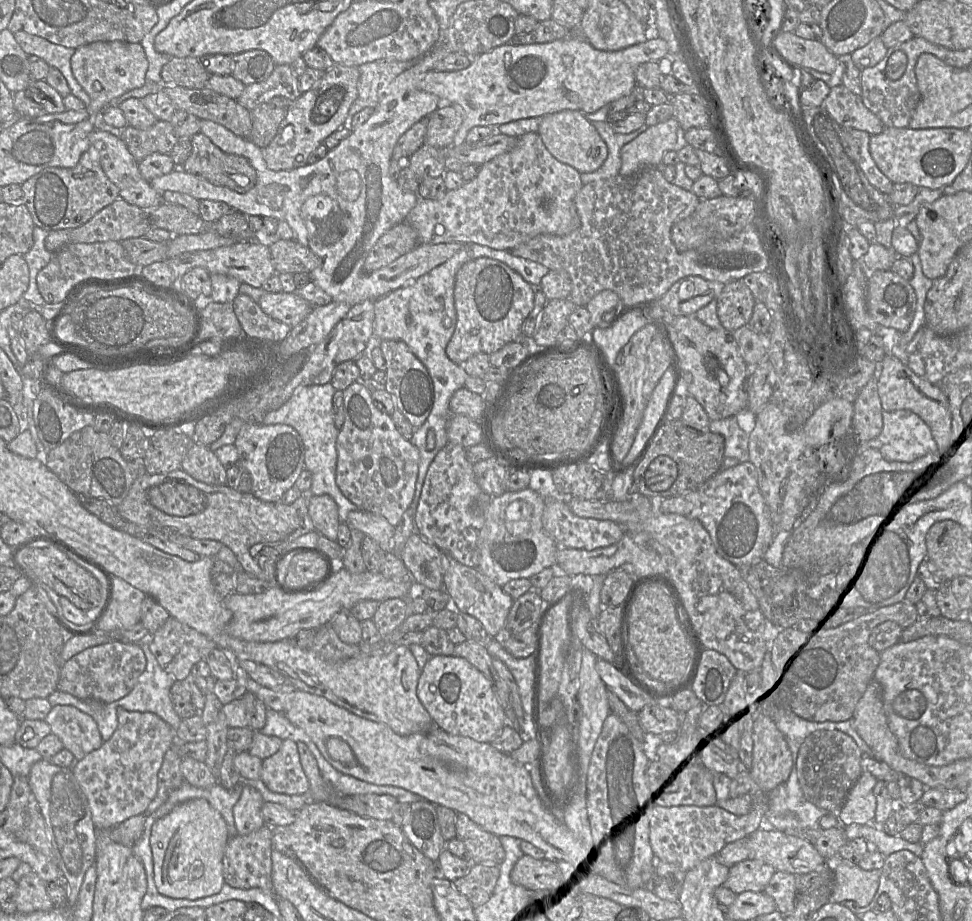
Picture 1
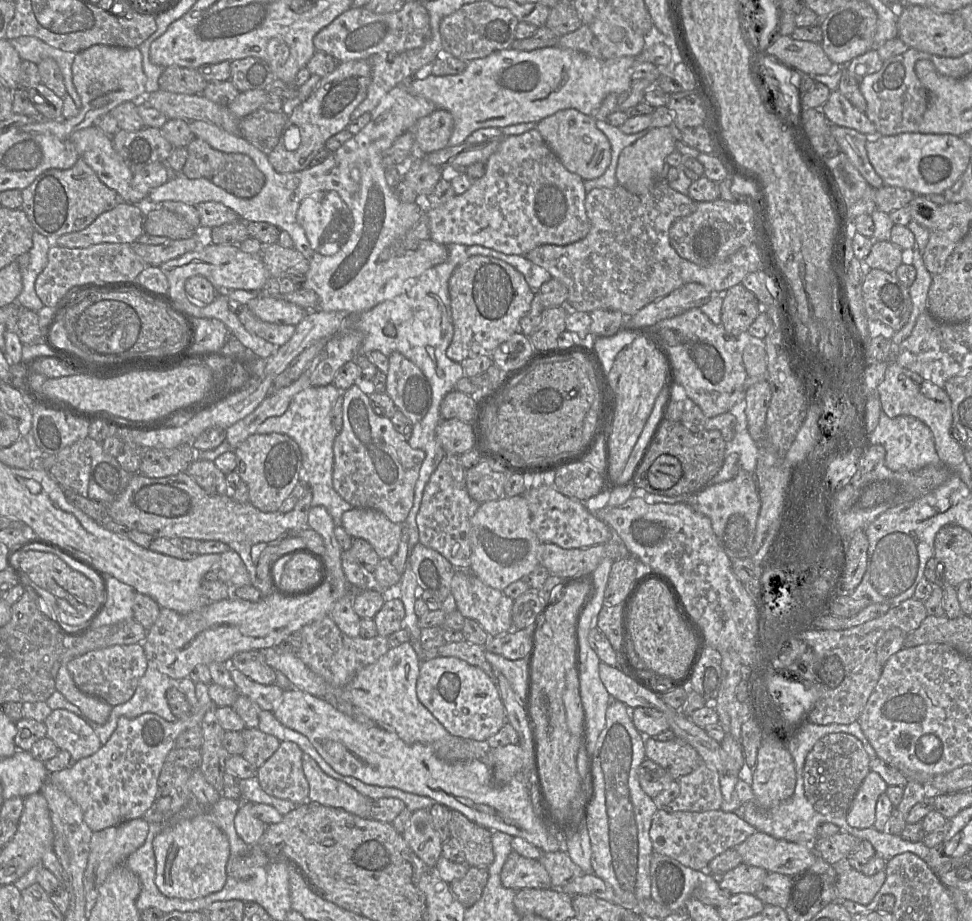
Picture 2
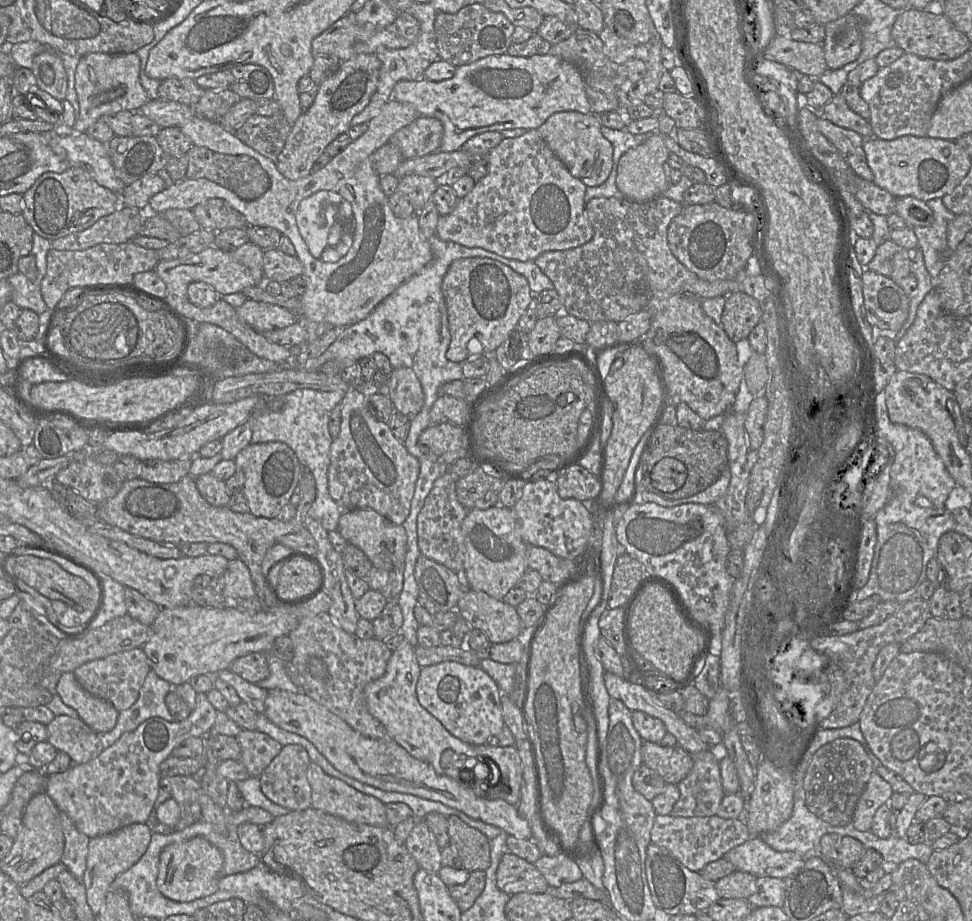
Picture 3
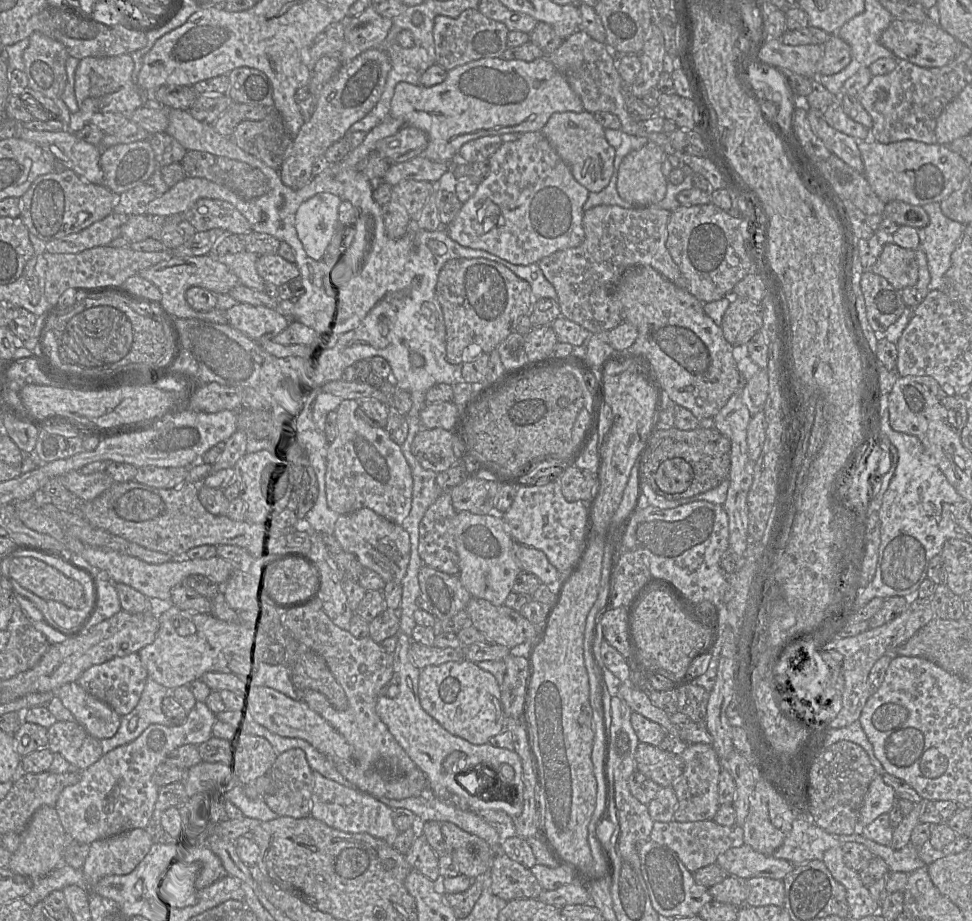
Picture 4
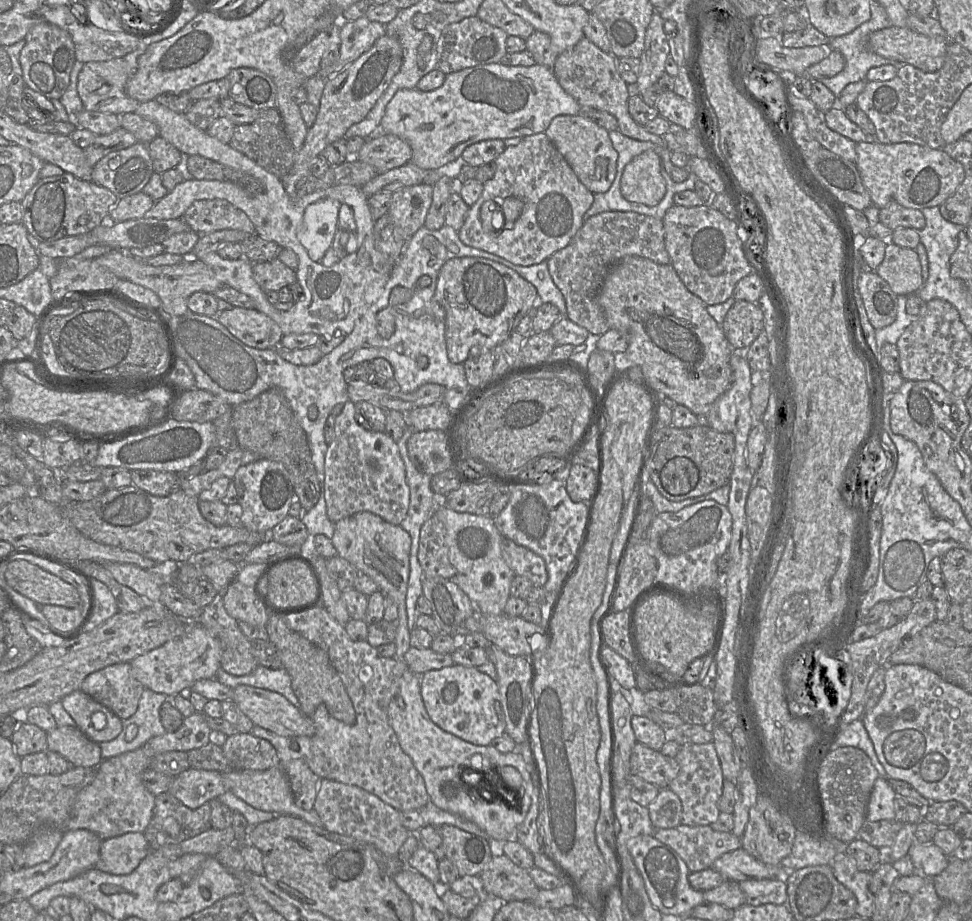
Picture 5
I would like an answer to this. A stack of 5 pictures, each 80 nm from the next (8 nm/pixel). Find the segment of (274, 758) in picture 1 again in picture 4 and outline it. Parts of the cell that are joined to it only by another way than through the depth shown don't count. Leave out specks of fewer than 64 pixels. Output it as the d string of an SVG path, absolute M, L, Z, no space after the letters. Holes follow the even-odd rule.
M291 748L278 755L268 775L274 782L274 793L264 800L272 811L293 818L311 815L313 770L302 749Z

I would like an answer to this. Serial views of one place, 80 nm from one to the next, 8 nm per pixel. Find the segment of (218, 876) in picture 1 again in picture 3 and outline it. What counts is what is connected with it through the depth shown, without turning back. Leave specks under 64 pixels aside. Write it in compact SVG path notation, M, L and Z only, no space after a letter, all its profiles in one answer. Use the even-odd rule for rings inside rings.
M201 836L171 844L160 854L157 888L176 902L191 902L212 895L218 890L223 862L221 851Z

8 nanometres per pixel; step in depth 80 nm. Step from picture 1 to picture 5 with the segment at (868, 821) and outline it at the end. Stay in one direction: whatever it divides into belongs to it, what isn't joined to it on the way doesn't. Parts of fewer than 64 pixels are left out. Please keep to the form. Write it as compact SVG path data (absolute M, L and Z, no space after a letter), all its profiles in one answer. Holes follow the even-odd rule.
M878 777L868 802L866 820L871 822L880 820L894 821L896 797L897 794L888 779Z

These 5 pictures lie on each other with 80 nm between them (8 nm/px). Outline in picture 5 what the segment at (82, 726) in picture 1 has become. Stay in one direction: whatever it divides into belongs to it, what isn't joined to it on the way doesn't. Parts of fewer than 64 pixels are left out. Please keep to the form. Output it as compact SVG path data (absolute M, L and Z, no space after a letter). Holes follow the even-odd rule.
M57 726L47 732L47 748L63 756L71 767L97 767L102 762L100 745L77 726Z

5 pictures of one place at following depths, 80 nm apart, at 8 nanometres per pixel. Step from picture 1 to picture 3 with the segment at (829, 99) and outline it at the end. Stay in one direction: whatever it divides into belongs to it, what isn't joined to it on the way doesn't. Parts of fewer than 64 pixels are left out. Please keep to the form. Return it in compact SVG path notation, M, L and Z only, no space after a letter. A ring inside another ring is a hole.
M840 94L834 95L820 111L816 112L836 126L852 130L864 139L874 136L869 121L853 112Z

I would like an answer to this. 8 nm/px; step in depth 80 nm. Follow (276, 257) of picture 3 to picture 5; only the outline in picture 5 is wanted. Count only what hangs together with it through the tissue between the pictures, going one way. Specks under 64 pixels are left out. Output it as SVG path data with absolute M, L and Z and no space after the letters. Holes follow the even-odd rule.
M279 258L253 264L253 277L264 291L279 291L297 282L296 271L286 266Z

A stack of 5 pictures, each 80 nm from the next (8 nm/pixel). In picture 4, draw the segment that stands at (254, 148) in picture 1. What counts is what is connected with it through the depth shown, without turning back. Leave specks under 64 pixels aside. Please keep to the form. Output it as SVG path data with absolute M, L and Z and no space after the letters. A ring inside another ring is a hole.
M167 109L167 115L166 133L187 151L203 151L248 163L268 178L268 187L264 195L246 201L229 188L205 178L185 177L152 200L146 213L162 218L183 216L199 199L220 199L229 202L247 219L253 231L269 234L293 248L304 294L294 299L291 321L300 322L315 333L345 333L357 327L400 277L414 251L414 230L399 239L387 236L382 207L372 196L376 183L369 181L356 169L363 158L375 151L380 140L394 135L404 123L389 115L369 131L362 143L352 149L341 162L329 165L306 186L294 190L283 184L278 171L239 148L231 137L219 134L213 125L196 120L189 110ZM342 201L350 202L355 208L356 245L344 260L334 265L326 265L321 258L334 235Z

